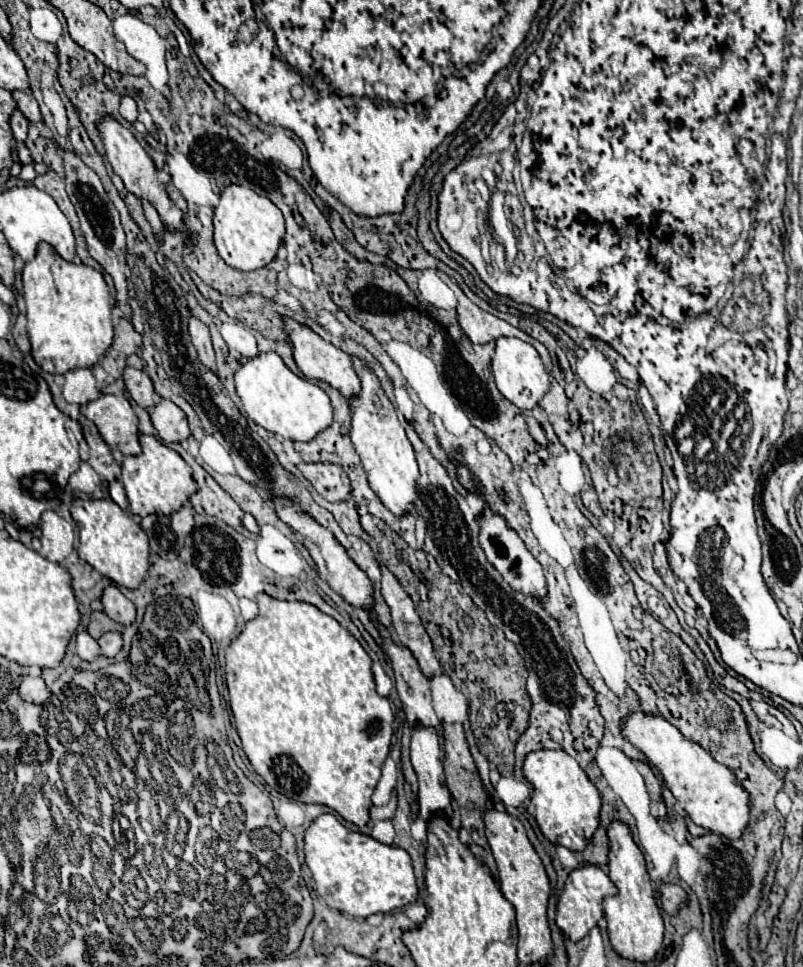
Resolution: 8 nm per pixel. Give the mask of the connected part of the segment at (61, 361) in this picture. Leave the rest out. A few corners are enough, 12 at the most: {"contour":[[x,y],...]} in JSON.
{"contour":[[42,242],[22,270],[36,364],[94,366],[112,344],[104,276]]}

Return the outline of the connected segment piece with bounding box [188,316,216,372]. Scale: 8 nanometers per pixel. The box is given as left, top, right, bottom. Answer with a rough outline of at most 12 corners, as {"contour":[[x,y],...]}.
{"contour":[[190,316],[188,334],[202,364],[216,372],[206,324]]}

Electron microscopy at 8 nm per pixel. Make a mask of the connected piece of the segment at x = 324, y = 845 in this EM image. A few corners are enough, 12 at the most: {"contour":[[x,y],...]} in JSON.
{"contour":[[334,814],[304,832],[318,896],[356,918],[416,900],[406,850]]}

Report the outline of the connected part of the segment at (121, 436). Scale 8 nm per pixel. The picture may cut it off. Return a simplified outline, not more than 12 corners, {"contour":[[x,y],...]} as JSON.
{"contour":[[122,396],[80,408],[102,440],[138,456],[138,418]]}

